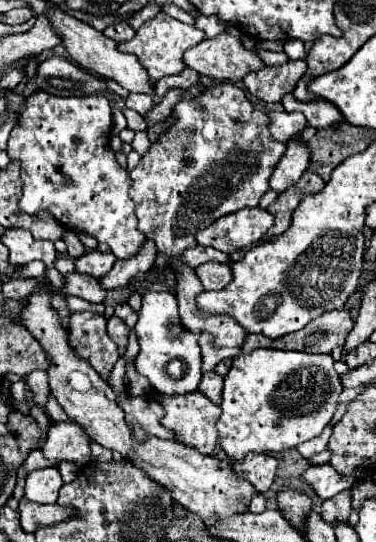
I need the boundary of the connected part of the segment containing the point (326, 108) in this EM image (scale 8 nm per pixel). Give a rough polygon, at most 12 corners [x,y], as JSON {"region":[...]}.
{"region":[[281,100],[287,112],[303,112],[317,130],[337,126],[343,114],[325,100]]}

